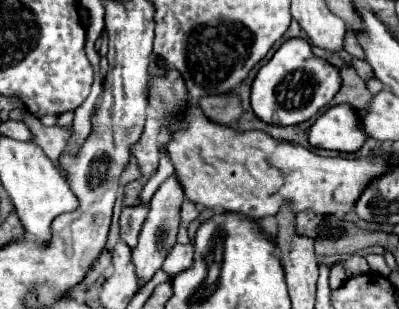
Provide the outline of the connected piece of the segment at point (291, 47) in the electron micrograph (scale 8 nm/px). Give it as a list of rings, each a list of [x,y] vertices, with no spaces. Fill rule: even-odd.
[[[302,38],[286,40],[272,60],[264,64],[252,84],[250,106],[254,114],[268,122],[280,126],[292,126],[310,120],[320,108],[324,108],[340,90],[340,74],[326,60],[318,60],[312,54],[312,46]]]

